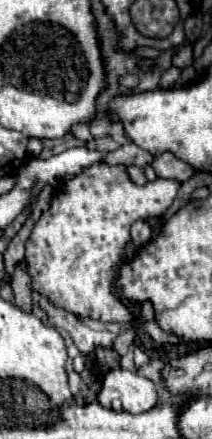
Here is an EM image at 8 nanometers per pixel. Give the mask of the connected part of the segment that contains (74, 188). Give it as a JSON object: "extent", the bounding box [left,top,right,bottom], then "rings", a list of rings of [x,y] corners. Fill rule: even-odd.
{"extent":[26,163,180,323],"rings":[[[94,163],[80,175],[64,181],[64,185],[58,185],[48,211],[42,213],[30,233],[30,239],[26,241],[26,263],[32,275],[32,289],[38,291],[42,297],[48,297],[52,305],[78,317],[90,317],[110,323],[132,321],[130,307],[118,295],[114,295],[116,271],[122,265],[122,251],[130,241],[130,225],[136,219],[160,217],[172,205],[180,185],[177,181],[159,178],[159,185],[148,183],[144,187],[138,187],[130,181],[126,165],[110,167],[104,163]]]}

